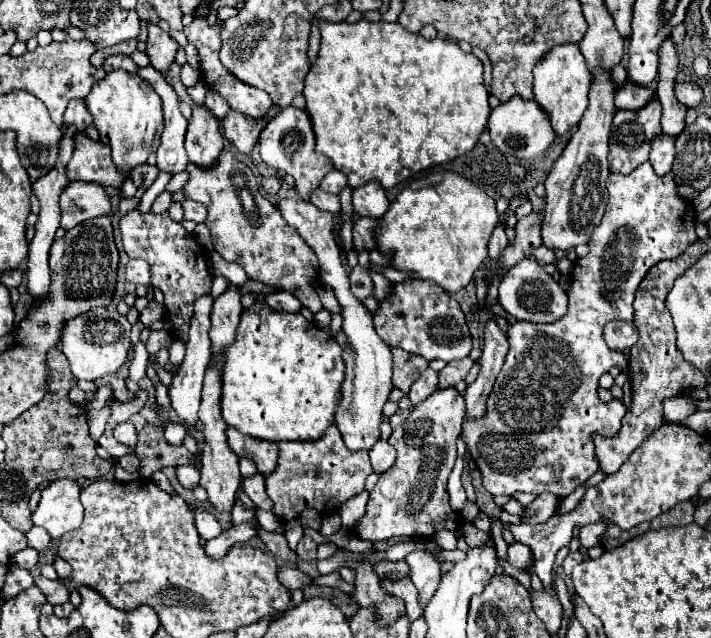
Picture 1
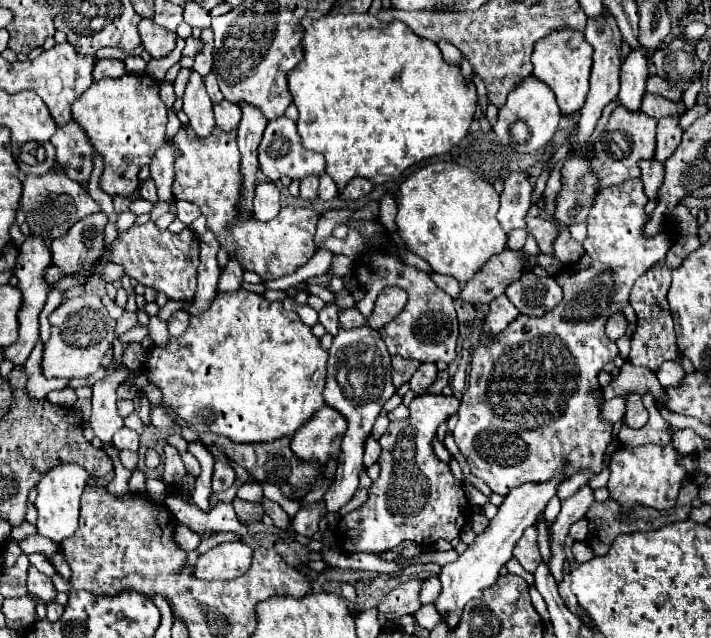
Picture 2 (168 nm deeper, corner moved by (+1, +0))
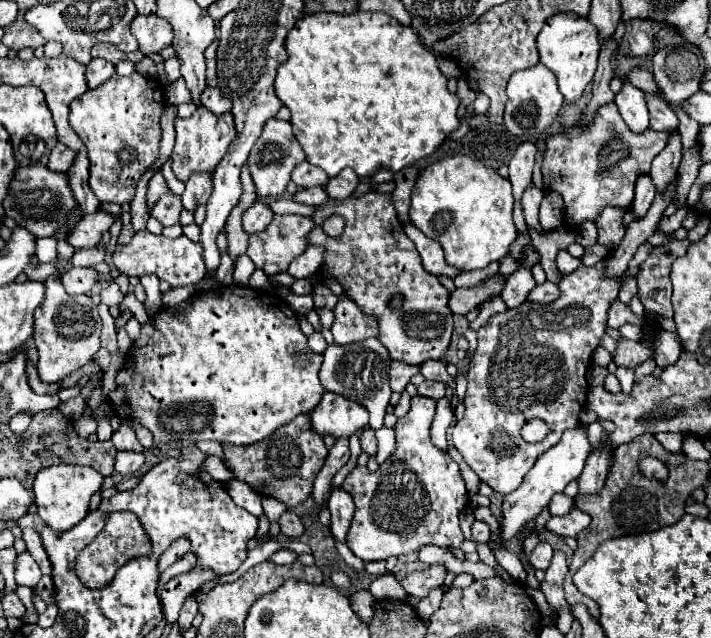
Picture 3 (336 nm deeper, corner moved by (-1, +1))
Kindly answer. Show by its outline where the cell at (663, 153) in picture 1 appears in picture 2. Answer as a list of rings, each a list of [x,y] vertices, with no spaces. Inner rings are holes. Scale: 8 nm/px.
[[[652,157],[646,161],[640,161],[640,169],[642,169],[642,181],[644,181],[646,195],[648,199],[654,199],[664,181],[664,165],[660,161],[654,161]]]

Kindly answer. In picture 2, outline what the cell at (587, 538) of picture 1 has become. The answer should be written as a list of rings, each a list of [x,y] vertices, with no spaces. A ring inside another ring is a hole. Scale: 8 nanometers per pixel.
[[[584,517],[570,527],[570,537],[574,541],[586,541],[586,537],[588,537],[588,521]]]

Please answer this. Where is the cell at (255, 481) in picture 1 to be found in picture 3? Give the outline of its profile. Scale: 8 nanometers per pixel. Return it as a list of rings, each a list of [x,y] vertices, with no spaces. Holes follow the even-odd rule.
[[[286,510],[280,516],[280,530],[288,538],[298,538],[298,536],[304,534],[304,524],[302,524],[302,520],[292,510]]]

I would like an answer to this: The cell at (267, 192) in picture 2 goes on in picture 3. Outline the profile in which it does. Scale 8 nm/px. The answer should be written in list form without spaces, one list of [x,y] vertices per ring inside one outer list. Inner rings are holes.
[[[254,202],[246,212],[244,212],[244,218],[242,218],[242,228],[246,234],[256,234],[256,232],[262,232],[274,218],[274,212],[262,204],[262,202]]]

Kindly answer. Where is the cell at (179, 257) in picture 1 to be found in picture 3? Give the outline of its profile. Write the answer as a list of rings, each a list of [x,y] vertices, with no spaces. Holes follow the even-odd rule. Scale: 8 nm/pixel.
[[[148,230],[136,232],[130,244],[116,246],[116,252],[112,256],[116,268],[128,276],[144,276],[144,274],[156,274],[160,280],[166,280],[172,288],[176,286],[190,286],[196,284],[204,278],[206,268],[202,260],[202,248],[200,244],[188,240],[186,236],[180,236],[176,240],[164,238],[164,236],[154,236]]]

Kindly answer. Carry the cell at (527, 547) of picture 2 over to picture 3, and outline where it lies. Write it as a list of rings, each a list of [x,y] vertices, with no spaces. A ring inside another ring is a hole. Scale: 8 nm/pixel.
[[[546,542],[538,544],[538,546],[534,548],[532,556],[530,556],[532,566],[534,566],[534,568],[542,568],[542,570],[546,570],[546,568],[548,568],[550,560],[552,560],[552,546],[550,546],[550,544],[546,544]]]

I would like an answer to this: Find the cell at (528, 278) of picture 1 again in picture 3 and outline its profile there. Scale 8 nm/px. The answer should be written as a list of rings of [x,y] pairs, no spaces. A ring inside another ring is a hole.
[[[544,282],[544,284],[538,284],[528,294],[528,300],[530,302],[554,302],[558,296],[560,296],[560,288],[556,284],[552,284],[552,282]]]

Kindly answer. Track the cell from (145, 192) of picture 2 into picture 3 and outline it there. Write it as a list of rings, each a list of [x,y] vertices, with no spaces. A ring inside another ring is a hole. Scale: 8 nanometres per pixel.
[[[166,192],[166,196],[162,196],[154,210],[152,210],[152,216],[162,224],[162,226],[174,226],[178,224],[180,220],[180,212],[182,212],[182,202],[180,202],[180,196],[172,194],[172,192]]]

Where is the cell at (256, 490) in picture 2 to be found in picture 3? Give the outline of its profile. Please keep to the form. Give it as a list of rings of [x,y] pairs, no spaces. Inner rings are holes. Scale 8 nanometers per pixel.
[[[264,498],[264,500],[262,500],[262,506],[264,506],[264,514],[266,514],[266,518],[268,518],[270,522],[276,522],[276,520],[282,516],[282,512],[288,508],[286,504],[282,504],[282,502],[276,500],[276,498]]]

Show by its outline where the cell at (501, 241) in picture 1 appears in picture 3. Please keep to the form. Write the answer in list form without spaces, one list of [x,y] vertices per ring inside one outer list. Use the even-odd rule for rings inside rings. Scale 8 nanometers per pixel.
[[[522,142],[510,160],[510,182],[512,182],[516,200],[520,200],[524,188],[528,188],[532,184],[534,156],[536,156],[534,142]]]

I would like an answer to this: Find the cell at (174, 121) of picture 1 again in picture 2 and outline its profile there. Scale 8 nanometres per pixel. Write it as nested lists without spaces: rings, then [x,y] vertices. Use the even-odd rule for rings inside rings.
[[[164,141],[160,149],[156,149],[152,163],[150,163],[150,177],[158,187],[158,199],[170,204],[170,212],[177,217],[175,199],[172,197],[172,181],[174,181],[174,161],[178,157],[178,147],[170,141]]]

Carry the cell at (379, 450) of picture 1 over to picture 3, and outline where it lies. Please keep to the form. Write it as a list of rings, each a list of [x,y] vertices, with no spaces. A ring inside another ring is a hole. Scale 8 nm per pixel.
[[[366,430],[360,434],[360,442],[362,442],[362,450],[368,452],[370,456],[376,454],[376,436],[374,436],[374,430]]]

